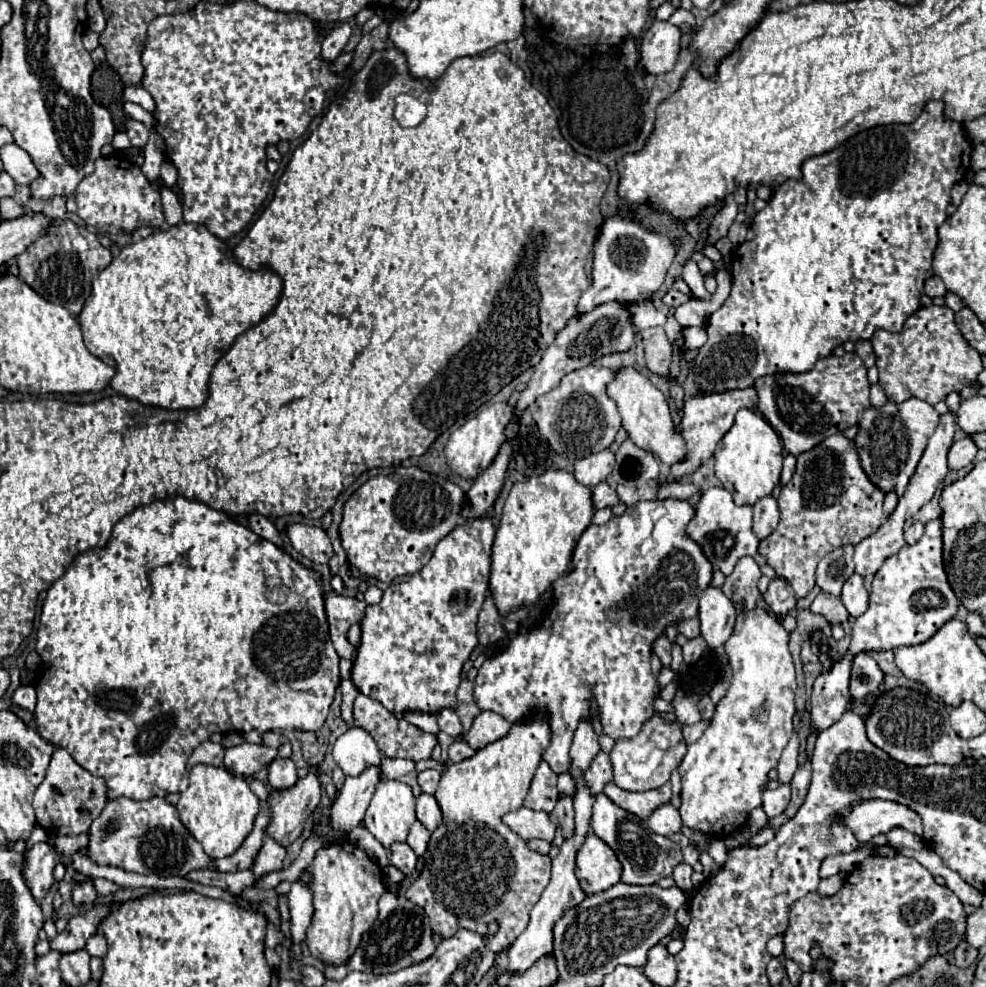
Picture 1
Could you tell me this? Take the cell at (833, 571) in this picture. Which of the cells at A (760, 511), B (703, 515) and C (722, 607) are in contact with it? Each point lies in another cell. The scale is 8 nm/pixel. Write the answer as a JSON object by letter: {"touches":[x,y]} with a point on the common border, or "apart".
{"A":"apart","B":"apart","C":"apart"}

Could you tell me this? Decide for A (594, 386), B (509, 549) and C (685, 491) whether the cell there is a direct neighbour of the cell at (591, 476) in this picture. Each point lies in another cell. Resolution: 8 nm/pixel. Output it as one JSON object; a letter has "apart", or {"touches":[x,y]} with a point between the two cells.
{"A":{"touches":[590,454]},"B":{"touches":[578,481]},"C":"apart"}

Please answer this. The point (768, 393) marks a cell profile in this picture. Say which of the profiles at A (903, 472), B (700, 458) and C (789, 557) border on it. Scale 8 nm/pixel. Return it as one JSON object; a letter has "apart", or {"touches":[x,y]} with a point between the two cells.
{"A":{"touches":[862,414]},"B":{"touches":[756,395]},"C":{"touches":[818,442]}}

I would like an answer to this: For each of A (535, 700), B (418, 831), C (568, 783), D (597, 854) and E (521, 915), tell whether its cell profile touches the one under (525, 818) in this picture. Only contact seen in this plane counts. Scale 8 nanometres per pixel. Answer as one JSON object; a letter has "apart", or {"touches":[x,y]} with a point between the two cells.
{"A":"apart","B":"apart","C":"apart","D":"apart","E":{"touches":[508,826]}}

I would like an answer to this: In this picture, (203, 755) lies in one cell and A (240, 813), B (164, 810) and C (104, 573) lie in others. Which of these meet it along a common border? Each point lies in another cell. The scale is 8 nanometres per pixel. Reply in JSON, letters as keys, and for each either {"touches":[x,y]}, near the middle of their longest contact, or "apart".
{"A":{"touches":[206,764]},"B":"apart","C":{"touches":[192,752]}}

